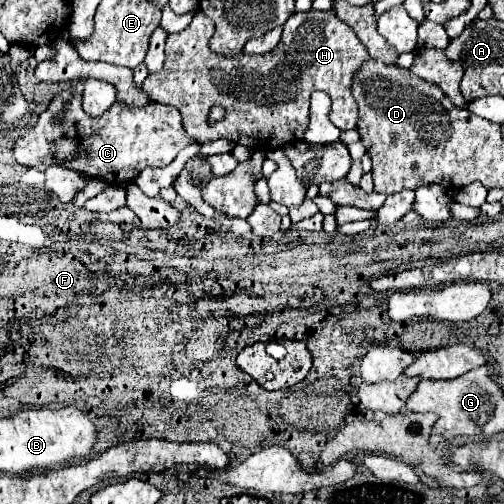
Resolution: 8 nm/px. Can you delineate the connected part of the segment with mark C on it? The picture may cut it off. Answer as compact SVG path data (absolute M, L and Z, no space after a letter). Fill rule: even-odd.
M69 88L59 92L39 116L37 124L13 142L15 162L43 174L47 166L57 164L87 178L101 178L111 186L127 186L145 166L167 166L175 160L179 150L191 144L191 138L183 132L183 120L177 108L157 102L151 102L143 108L129 108L123 102L115 102L101 116L89 116L83 112L81 104L81 90ZM61 114L65 114L63 120L55 122L55 116ZM43 142L49 142L47 156L43 156Z

